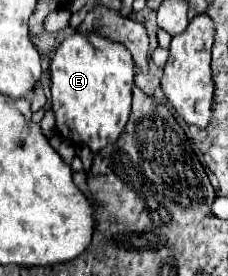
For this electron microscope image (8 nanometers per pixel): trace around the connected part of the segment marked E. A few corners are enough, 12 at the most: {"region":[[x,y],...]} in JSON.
{"region":[[97,33],[51,59],[57,133],[93,153],[131,113],[131,53]]}

